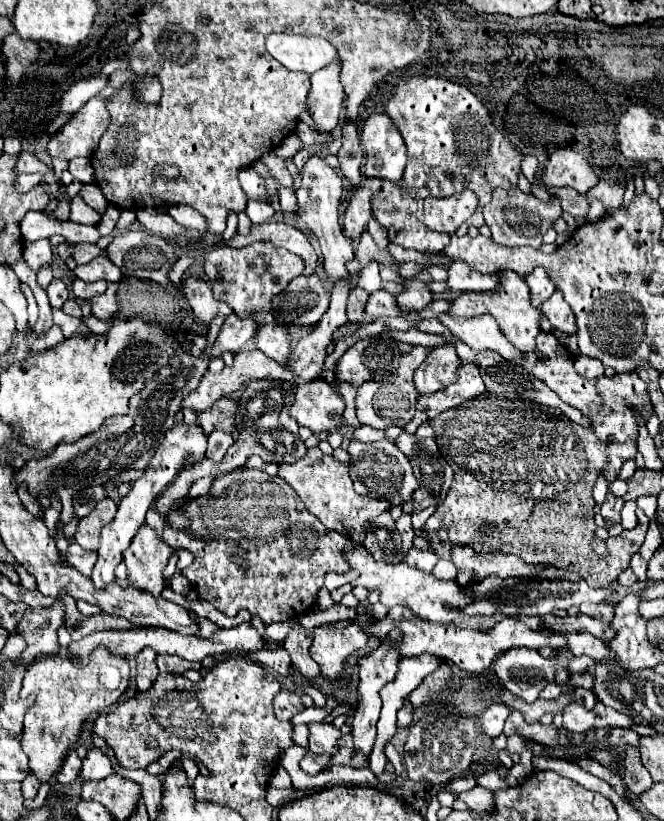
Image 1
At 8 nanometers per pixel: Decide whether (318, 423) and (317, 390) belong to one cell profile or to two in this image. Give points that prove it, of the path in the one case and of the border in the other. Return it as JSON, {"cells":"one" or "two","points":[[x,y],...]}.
{"cells":"one","points":[[320,417],[318,400]]}

